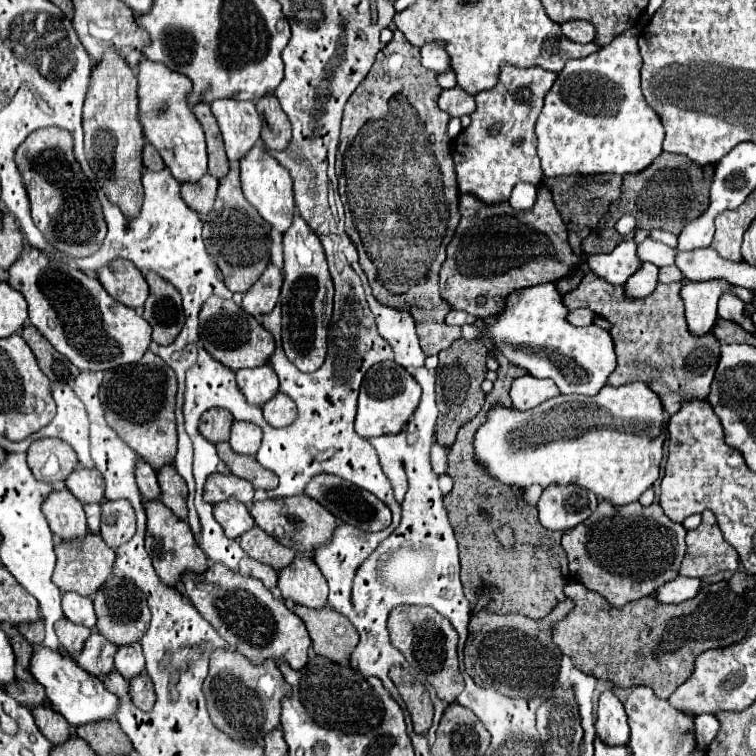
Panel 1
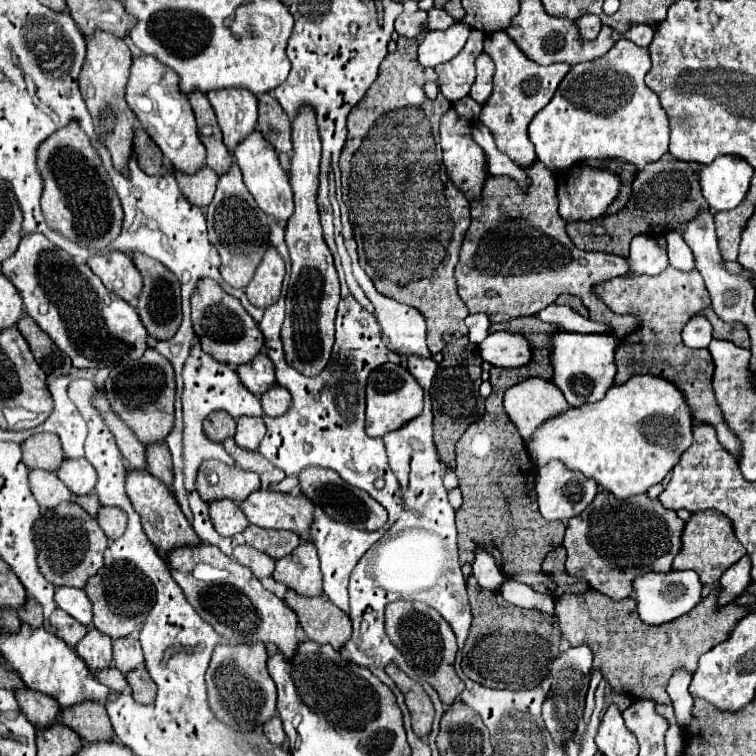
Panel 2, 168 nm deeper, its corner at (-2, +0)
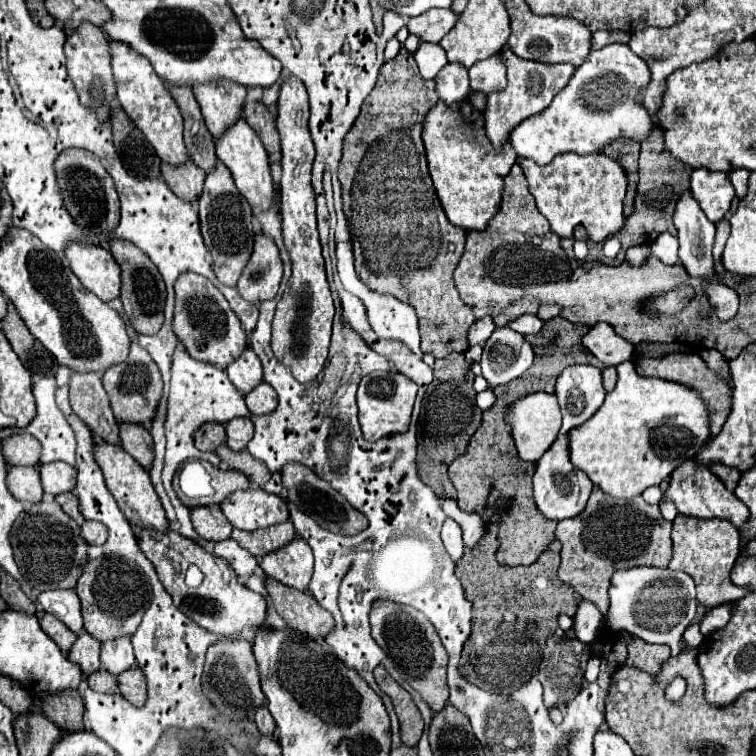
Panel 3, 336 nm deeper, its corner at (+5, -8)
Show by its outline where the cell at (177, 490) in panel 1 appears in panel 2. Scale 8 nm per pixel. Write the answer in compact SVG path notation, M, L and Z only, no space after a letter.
M164 443L148 445L146 459L148 459L148 471L172 489L172 457L168 453L168 445Z

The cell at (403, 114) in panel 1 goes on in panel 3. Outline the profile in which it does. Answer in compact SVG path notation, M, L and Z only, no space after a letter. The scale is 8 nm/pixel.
M401 49L395 59L381 67L379 79L365 99L361 115L345 137L343 159L339 163L339 181L343 187L345 217L351 227L357 275L369 289L393 293L401 301L415 307L421 329L421 351L439 359L449 353L463 353L469 347L467 331L475 323L475 317L461 301L453 283L453 271L463 255L467 233L451 225L445 217L429 177L425 147L421 141L421 121L437 99L435 81L421 79L413 55L407 49Z

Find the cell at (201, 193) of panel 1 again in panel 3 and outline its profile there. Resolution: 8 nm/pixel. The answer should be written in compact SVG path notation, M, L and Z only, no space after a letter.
M187 159L181 165L161 165L161 175L169 189L183 201L197 201L201 191L203 191L203 181L205 181L205 171L199 169L191 159Z

